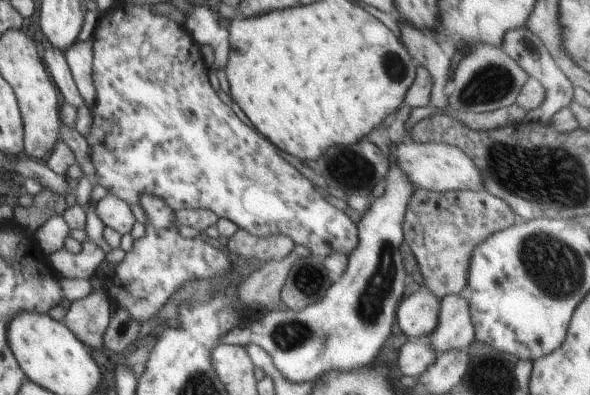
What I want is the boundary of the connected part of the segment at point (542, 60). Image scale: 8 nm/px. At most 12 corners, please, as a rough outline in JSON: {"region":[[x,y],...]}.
{"region":[[508,31],[501,49],[546,89],[523,121],[549,124],[573,101],[574,86],[540,38]]}

